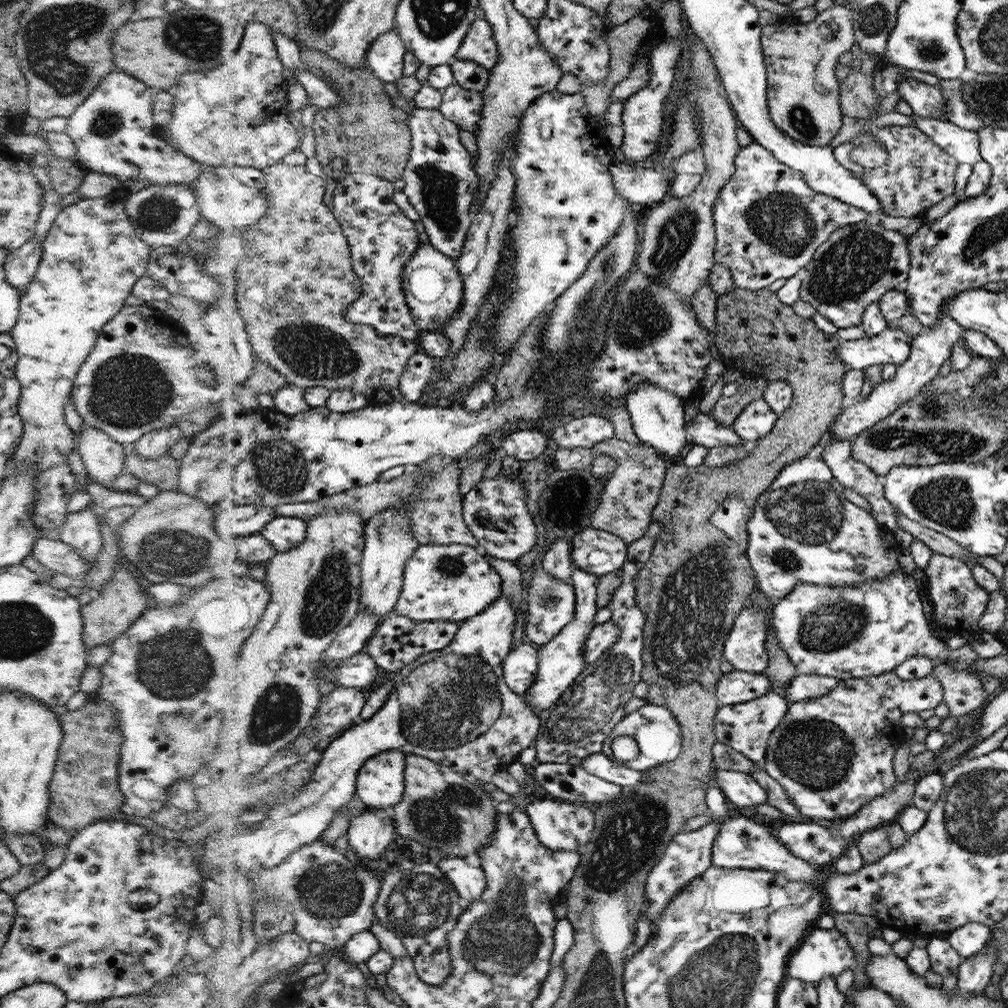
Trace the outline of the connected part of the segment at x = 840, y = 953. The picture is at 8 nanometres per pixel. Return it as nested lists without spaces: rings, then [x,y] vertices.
[[[816,927],[816,930],[812,930],[804,939],[803,945],[792,954],[791,961],[788,962],[788,976],[817,986],[821,980],[829,976],[833,976],[833,978],[840,976],[847,968],[856,969],[857,957],[854,948],[848,939],[840,934],[840,931]]]

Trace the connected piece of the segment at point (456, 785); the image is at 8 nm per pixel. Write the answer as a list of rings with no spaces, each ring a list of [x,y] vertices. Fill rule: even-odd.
[[[408,753],[406,775],[406,795],[404,800],[394,807],[398,835],[415,839],[428,848],[440,850],[446,859],[450,857],[467,859],[472,854],[477,854],[480,858],[480,850],[484,850],[484,846],[490,842],[489,838],[495,829],[498,812],[492,804],[494,800],[490,800],[490,796],[480,785],[472,784],[451,767],[418,754]]]

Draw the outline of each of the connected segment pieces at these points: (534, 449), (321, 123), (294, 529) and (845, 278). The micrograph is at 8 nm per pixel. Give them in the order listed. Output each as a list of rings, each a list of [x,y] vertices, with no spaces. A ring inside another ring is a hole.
[[[521,429],[510,433],[503,441],[507,456],[518,460],[534,460],[546,450],[548,438],[539,429]]]
[[[304,49],[301,53],[307,65],[323,70],[331,77],[343,98],[342,104],[320,108],[312,126],[317,158],[325,172],[338,180],[347,174],[370,172],[394,182],[402,179],[413,151],[411,117],[392,102],[386,92],[386,81],[369,67],[351,67],[340,59],[329,57],[323,50]],[[336,158],[344,158],[343,170],[332,165]]]
[[[275,517],[266,525],[262,534],[279,547],[279,552],[288,552],[306,540],[308,529],[307,520],[296,517]]]
[[[866,220],[846,226],[832,234],[802,270],[800,300],[814,306],[838,329],[858,326],[869,305],[910,277],[910,256],[908,237],[898,231],[885,230],[879,221],[872,224],[872,232]]]

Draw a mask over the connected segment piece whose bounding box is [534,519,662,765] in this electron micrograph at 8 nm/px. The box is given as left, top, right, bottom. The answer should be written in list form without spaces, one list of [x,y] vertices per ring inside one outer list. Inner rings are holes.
[[[652,519],[648,532],[636,542],[627,545],[627,562],[622,569],[616,571],[621,576],[621,585],[614,591],[608,604],[612,612],[611,619],[621,628],[621,636],[596,662],[587,665],[587,670],[566,689],[553,706],[544,710],[539,715],[542,720],[539,736],[535,741],[536,764],[558,763],[580,765],[588,757],[594,754],[602,754],[602,740],[607,740],[612,730],[624,718],[626,702],[632,698],[632,688],[641,681],[643,676],[643,626],[647,619],[644,611],[638,605],[638,594],[636,594],[635,576],[645,565],[655,543],[655,538],[662,532],[661,521]]]

